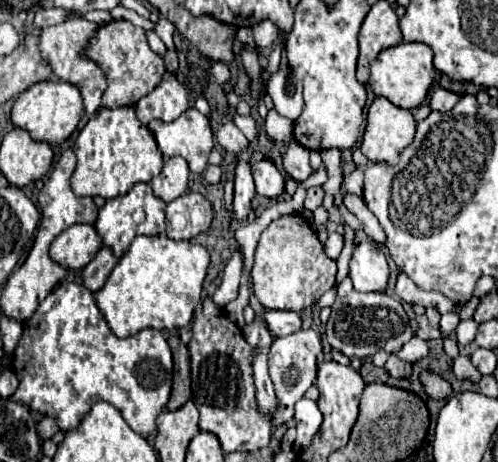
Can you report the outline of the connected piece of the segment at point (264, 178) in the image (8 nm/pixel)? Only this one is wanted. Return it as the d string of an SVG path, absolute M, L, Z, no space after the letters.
M263 159L255 163L251 169L253 169L253 179L255 179L255 187L259 195L269 197L269 199L277 199L283 195L285 179L281 171L275 167L275 163Z

